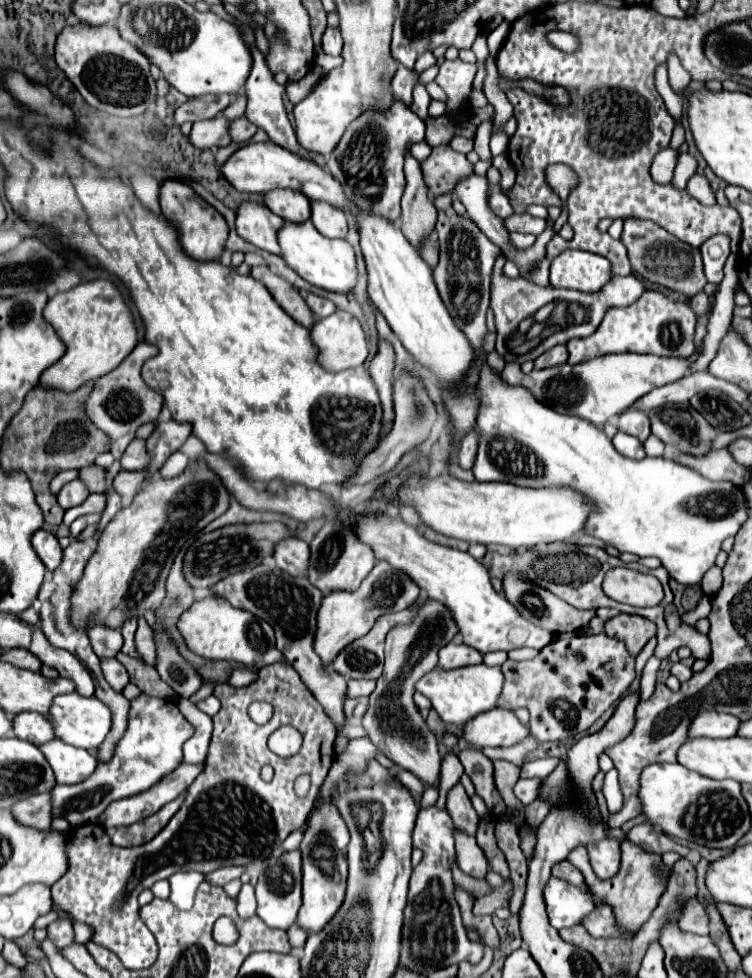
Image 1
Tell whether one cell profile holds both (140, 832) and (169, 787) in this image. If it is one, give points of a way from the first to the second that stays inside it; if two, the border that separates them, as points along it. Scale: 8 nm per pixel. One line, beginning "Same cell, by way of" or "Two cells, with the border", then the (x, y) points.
Two cells, with the border (122, 827), (135, 824), (138, 820), (144, 820), (144, 818), (152, 816), (152, 814), (158, 812), (168, 802), (172, 802), (180, 794), (187, 791)

